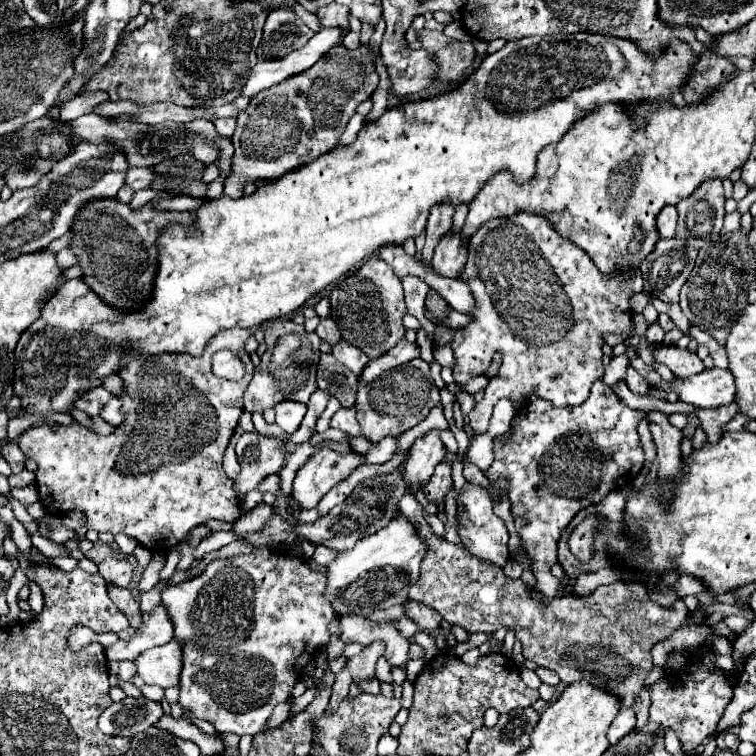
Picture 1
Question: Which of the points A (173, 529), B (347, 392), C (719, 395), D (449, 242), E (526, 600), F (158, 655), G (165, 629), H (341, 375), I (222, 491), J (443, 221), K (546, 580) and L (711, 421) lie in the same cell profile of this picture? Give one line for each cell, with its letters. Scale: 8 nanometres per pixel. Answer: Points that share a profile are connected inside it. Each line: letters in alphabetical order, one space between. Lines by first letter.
A I
B H
C
D
E
F
G
J
K
L

